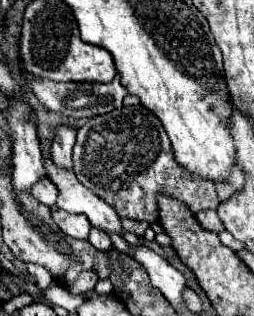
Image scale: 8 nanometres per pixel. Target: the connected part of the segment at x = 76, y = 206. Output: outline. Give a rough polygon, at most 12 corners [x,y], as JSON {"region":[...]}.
{"region":[[45,158],[57,208],[93,228],[123,236],[121,218],[73,172]]}

